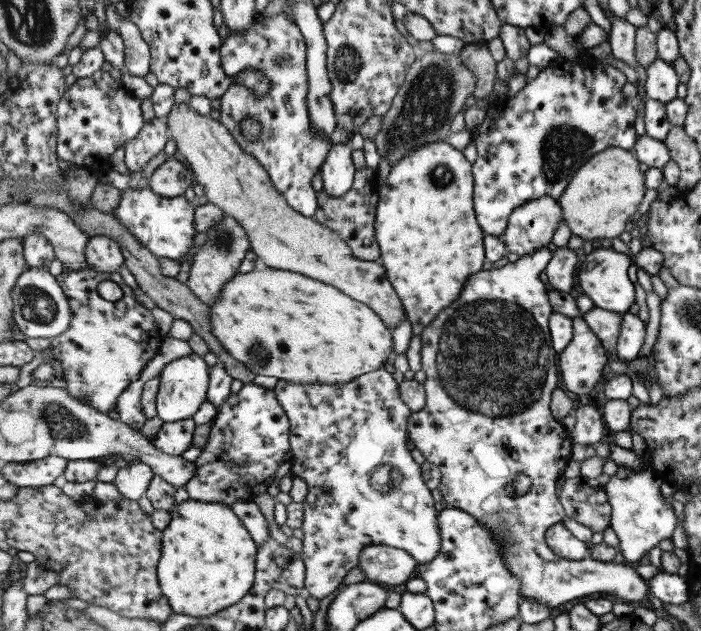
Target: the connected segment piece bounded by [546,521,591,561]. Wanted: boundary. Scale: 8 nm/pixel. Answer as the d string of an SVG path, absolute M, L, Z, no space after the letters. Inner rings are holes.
M564 521L551 526L546 534L548 544L561 558L567 560L583 560L591 557L591 545L577 538Z

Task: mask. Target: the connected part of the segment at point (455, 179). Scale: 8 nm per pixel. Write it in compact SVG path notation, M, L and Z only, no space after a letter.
M447 141L425 144L411 155L393 165L385 181L380 185L380 201L377 209L376 240L382 250L383 264L389 270L389 280L397 286L400 298L405 302L408 320L413 334L422 336L437 315L453 304L463 292L471 274L479 272L485 264L486 248L483 248L484 232L475 218L475 186L473 163L465 158L462 150L453 148Z

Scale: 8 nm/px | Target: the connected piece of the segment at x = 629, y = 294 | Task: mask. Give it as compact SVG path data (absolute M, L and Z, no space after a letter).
M596 246L587 256L585 268L578 273L578 284L584 294L589 297L594 306L613 312L628 313L635 304L635 284L629 278L629 268L633 266L631 256L621 254L617 250L604 249Z

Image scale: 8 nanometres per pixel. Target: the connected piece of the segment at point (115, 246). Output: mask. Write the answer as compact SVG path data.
M105 235L90 238L86 247L86 260L92 269L108 277L117 276L119 270L127 266L120 244Z

